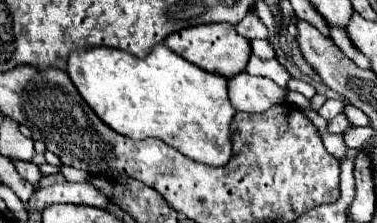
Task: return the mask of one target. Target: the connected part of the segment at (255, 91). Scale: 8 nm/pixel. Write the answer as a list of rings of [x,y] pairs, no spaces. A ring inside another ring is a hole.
[[[243,71],[229,79],[229,99],[237,111],[261,113],[273,105],[283,103],[285,97],[287,89],[265,77],[255,77]]]

